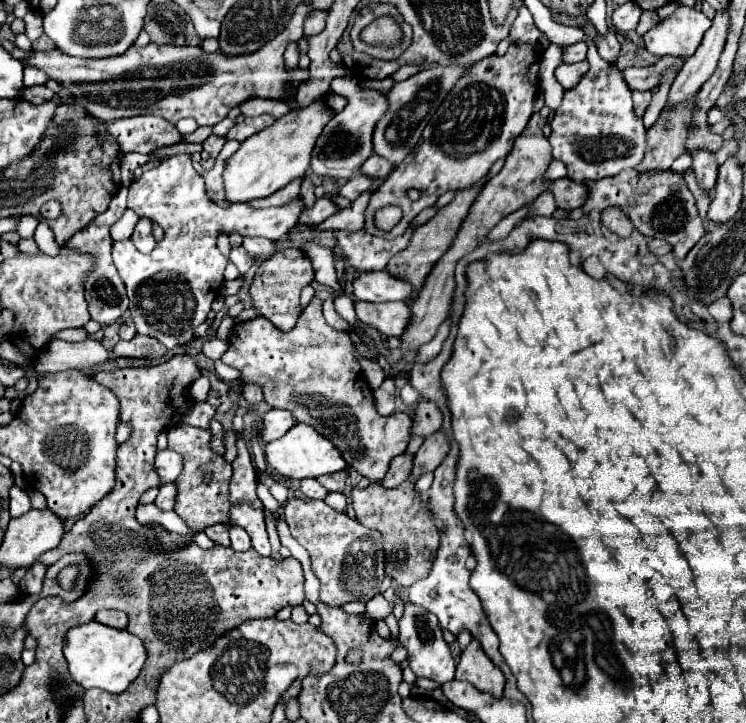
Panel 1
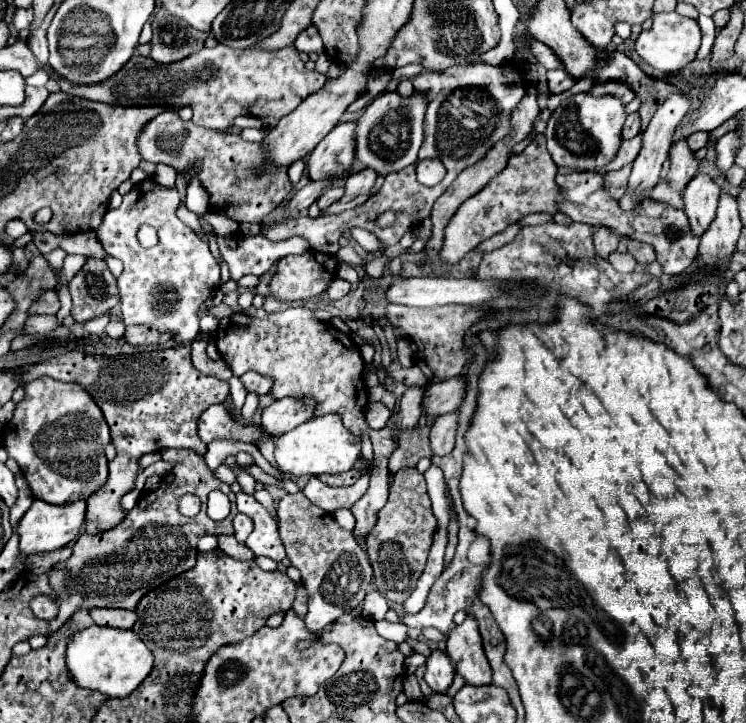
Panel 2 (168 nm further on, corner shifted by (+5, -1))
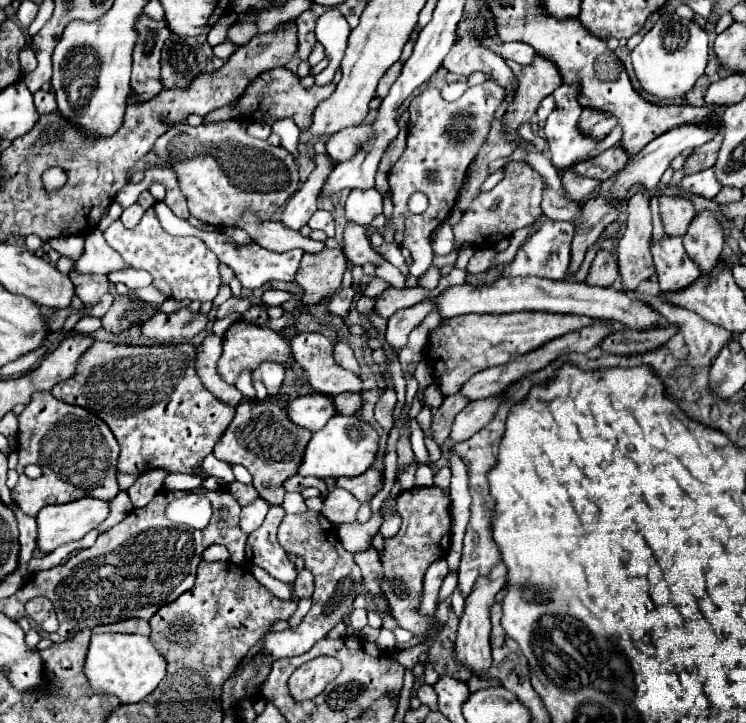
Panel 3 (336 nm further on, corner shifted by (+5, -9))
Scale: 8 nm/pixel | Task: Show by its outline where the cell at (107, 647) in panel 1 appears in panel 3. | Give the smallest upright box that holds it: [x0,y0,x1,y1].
[83,634,165,704]

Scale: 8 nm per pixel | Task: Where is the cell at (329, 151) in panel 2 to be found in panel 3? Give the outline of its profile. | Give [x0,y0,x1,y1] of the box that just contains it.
[281,154,333,230]

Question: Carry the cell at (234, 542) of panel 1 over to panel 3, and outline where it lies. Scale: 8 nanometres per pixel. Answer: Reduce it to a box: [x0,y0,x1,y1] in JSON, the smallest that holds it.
[241,498,269,534]

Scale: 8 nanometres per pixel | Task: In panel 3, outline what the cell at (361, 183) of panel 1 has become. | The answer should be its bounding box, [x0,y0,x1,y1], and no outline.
[309,210,335,238]

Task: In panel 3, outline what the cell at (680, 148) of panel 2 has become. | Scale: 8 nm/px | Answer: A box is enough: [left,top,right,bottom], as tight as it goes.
[659,196,695,236]

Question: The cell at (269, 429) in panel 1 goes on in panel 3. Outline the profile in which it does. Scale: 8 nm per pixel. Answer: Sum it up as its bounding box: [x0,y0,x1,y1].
[283,394,335,432]

